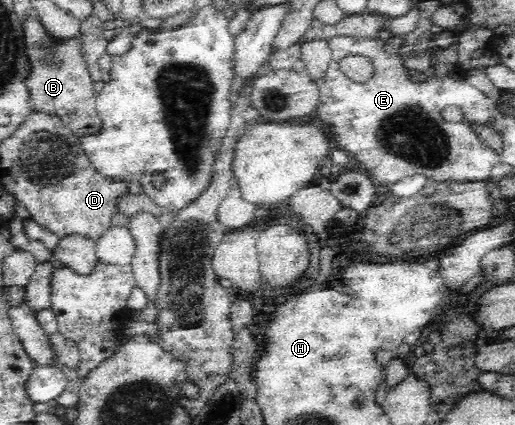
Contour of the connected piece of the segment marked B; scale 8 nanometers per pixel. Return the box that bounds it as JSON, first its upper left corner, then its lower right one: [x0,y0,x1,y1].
[23,19,101,134]

